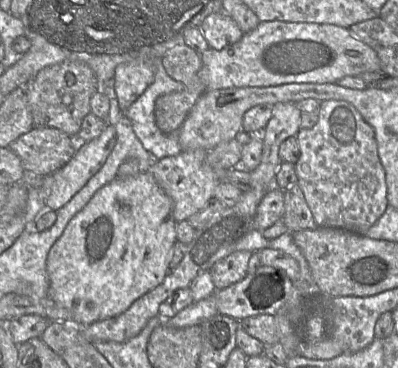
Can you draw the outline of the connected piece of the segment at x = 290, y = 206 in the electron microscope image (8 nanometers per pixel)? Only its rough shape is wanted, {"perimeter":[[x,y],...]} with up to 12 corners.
{"perimeter":[[298,184],[284,190],[290,232],[318,227]]}

